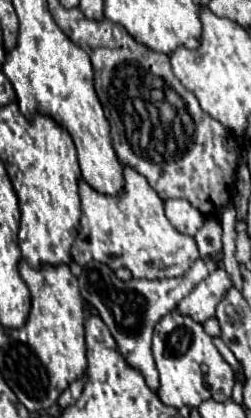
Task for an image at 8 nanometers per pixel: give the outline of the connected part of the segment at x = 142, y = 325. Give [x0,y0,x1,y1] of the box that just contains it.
[78,257,218,393]

